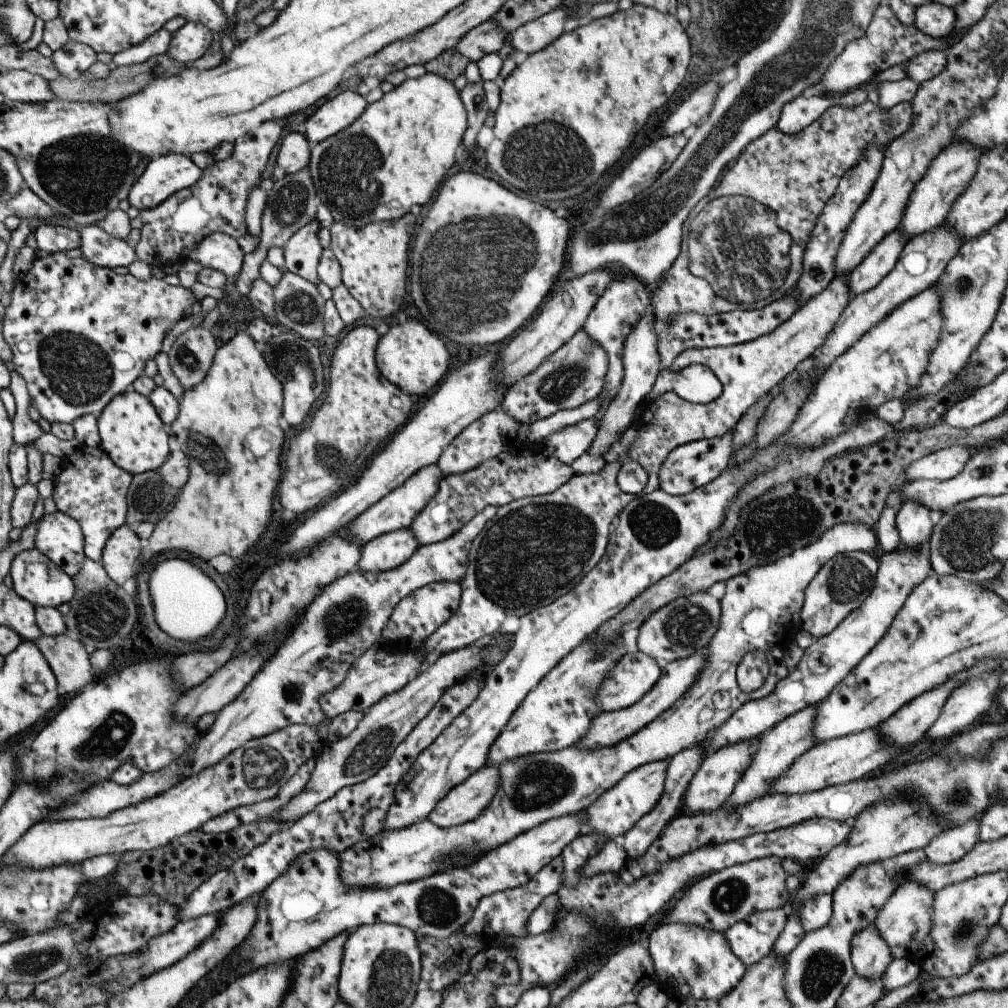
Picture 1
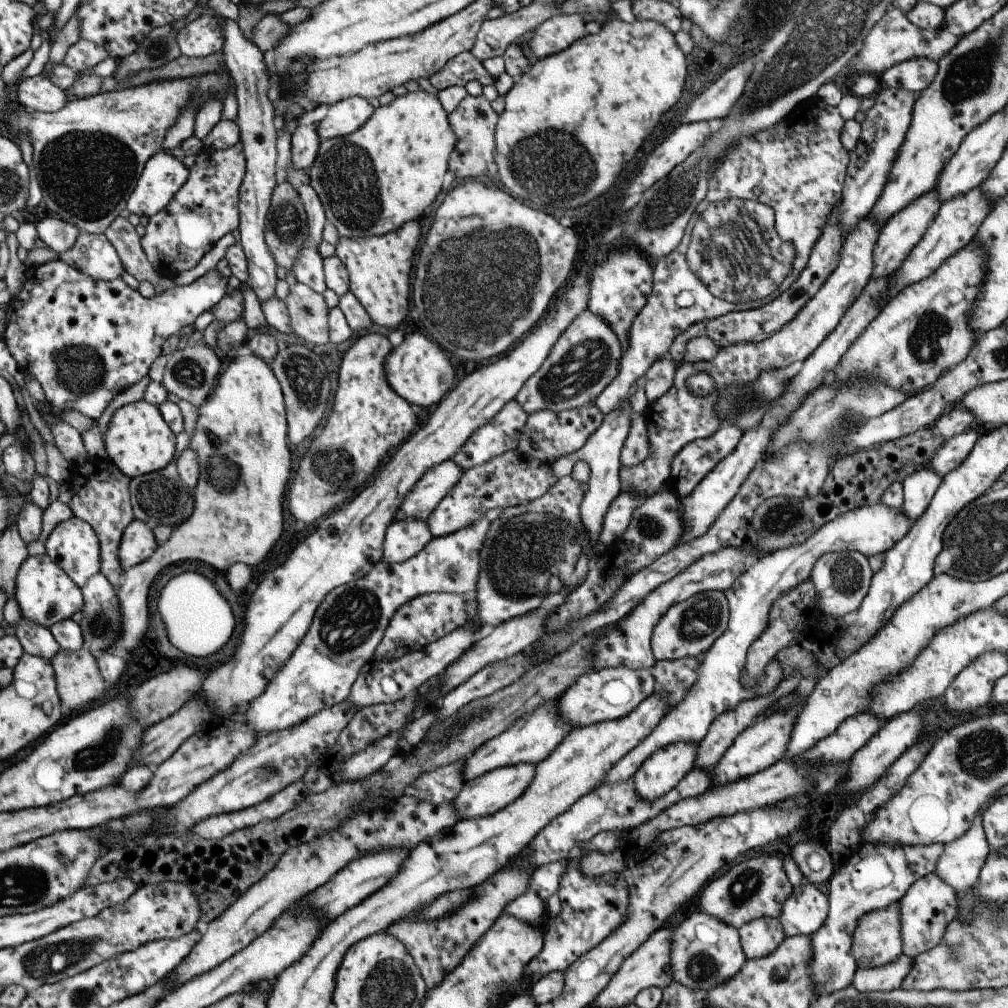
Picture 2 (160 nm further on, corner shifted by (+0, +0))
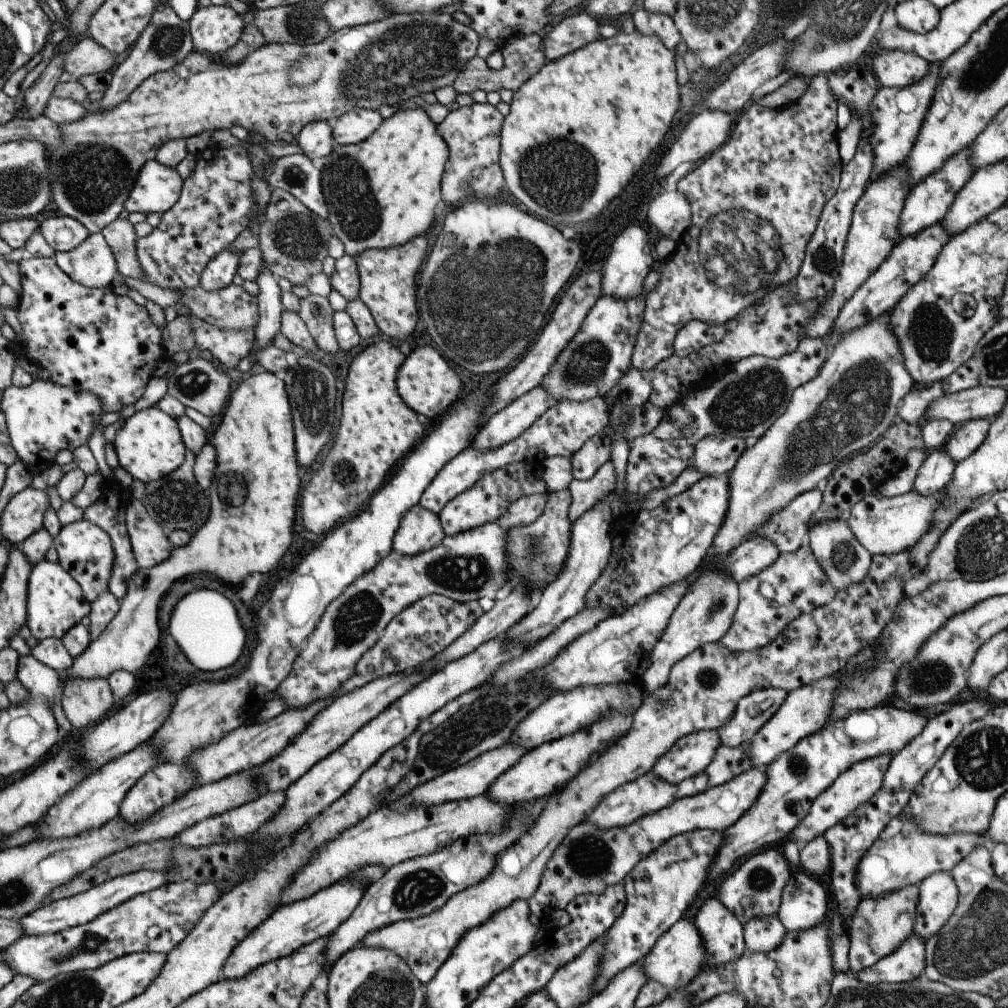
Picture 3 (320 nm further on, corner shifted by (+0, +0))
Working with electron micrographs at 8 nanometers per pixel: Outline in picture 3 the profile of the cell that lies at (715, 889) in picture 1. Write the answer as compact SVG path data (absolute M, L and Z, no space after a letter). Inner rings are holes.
M763 849L762 852L749 856L721 882L716 897L742 925L752 918L773 916L779 908L782 890L789 878L789 868L783 854Z

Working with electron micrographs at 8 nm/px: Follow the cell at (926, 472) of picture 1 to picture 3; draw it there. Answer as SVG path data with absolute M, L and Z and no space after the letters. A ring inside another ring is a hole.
M969 419L943 446L943 450L956 464L968 457L982 442L988 433L990 422L987 419Z

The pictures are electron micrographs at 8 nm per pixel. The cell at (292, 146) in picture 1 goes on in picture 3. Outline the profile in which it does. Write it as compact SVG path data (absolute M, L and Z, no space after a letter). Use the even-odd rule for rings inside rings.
M325 121L306 124L298 133L296 142L303 154L311 160L319 156L327 156L332 150L332 128Z

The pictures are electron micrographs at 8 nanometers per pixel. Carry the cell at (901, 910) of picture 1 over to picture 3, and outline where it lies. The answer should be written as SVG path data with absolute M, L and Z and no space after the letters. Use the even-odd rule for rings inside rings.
M949 871L930 874L918 884L918 903L913 923L912 932L923 942L937 934L939 927L951 916L956 907L958 892L953 877Z

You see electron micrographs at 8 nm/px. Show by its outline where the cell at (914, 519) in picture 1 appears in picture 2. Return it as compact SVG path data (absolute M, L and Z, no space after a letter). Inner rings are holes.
M925 467L903 480L901 512L905 518L915 522L925 512L941 479L935 476L933 470Z

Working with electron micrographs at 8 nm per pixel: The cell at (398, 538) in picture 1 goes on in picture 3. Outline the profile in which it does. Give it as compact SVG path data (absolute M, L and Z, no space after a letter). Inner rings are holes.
M417 504L399 522L392 538L392 549L411 556L439 545L444 536L438 514Z

